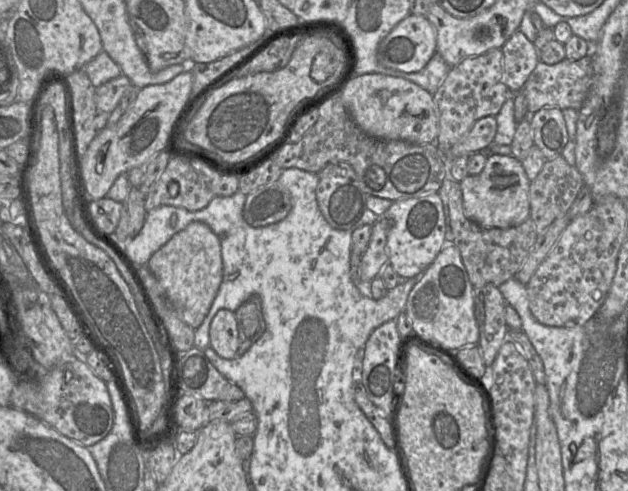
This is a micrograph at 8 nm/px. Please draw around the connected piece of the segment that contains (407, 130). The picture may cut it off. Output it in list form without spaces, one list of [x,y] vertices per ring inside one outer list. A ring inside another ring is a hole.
[[[382,73],[354,75],[341,84],[338,94],[358,127],[373,138],[428,144],[435,143],[438,137],[438,110],[433,95],[412,81]]]

